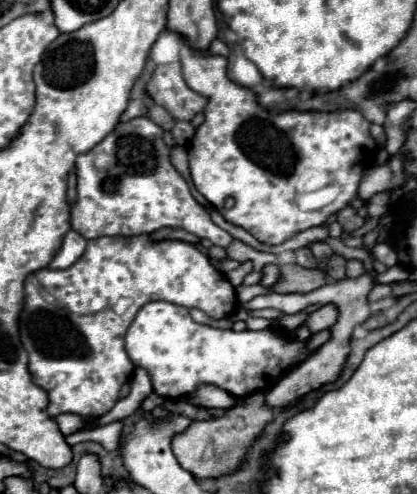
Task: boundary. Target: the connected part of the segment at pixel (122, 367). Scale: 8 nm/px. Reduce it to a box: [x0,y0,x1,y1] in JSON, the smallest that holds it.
[19,235,237,419]

